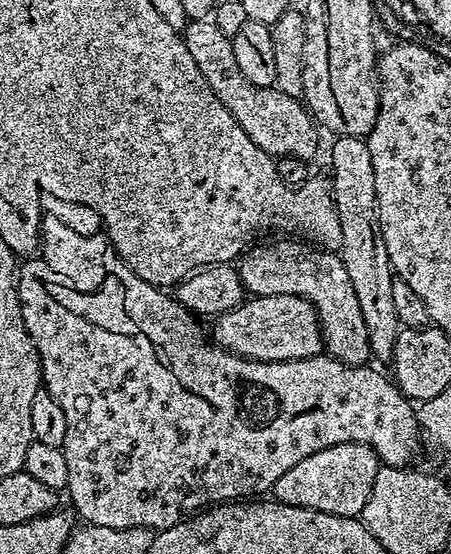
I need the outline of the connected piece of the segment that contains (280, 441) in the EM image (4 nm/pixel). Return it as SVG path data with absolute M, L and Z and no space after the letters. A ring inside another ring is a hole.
M43 214L40 224L40 240L42 239L42 259L34 259L30 257L25 260L26 263L21 264L20 270L16 275L18 284L18 300L22 306L22 316L24 317L24 325L28 329L28 333L32 337L32 341L36 345L36 353L40 357L40 365L42 366L42 387L48 393L52 393L52 397L56 397L56 401L60 404L60 409L64 409L64 417L68 420L68 433L64 433L64 445L62 452L64 453L64 461L68 461L68 481L66 482L65 494L70 495L70 503L74 506L73 514L79 515L83 524L91 527L103 527L104 529L148 529L155 533L168 529L172 525L176 525L179 521L203 510L211 505L221 505L231 501L246 501L251 497L262 497L262 495L271 490L276 481L280 481L281 475L288 473L288 469L292 469L292 465L304 461L304 457L312 457L312 453L320 453L320 449L328 449L332 445L344 445L345 443L363 443L368 445L376 453L379 464L387 467L409 467L415 461L414 458L418 455L418 435L420 439L420 428L418 425L418 416L416 407L410 399L402 394L393 378L381 375L378 371L373 371L370 365L354 366L352 364L342 363L338 359L327 353L313 355L307 359L293 359L292 361L260 361L259 359L246 359L242 355L233 355L230 351L225 351L223 347L211 341L202 332L199 316L194 312L189 311L184 304L179 303L173 294L167 293L161 287L154 287L148 281L144 281L129 265L118 256L118 250L114 248L114 244L110 242L105 234L99 235L81 235L74 227L69 227L64 220L58 215Z

